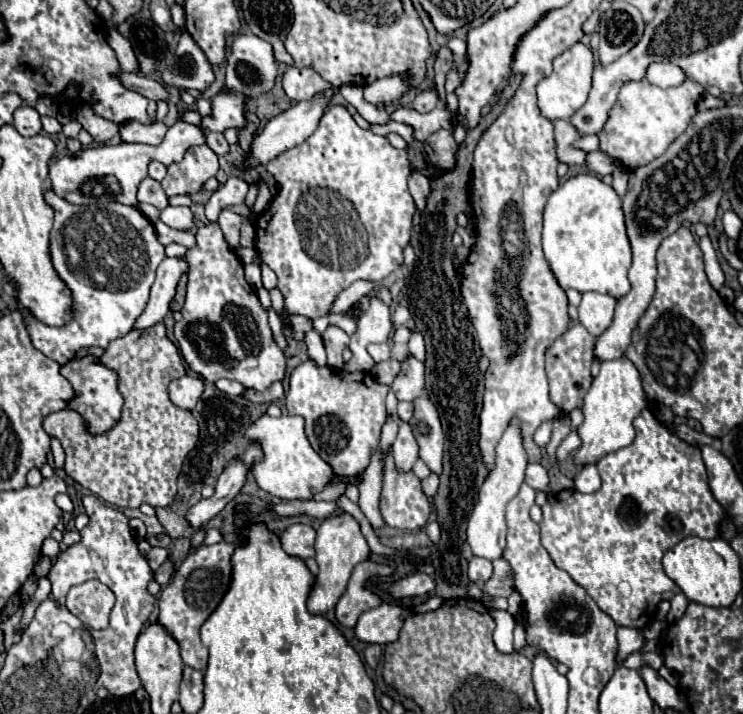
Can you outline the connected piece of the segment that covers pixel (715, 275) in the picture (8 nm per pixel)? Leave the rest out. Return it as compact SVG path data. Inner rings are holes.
M708 236L699 240L699 246L703 252L705 272L712 287L719 291L725 282L725 277L717 259L716 250Z

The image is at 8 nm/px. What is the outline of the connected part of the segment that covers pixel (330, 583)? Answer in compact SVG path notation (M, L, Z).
M338 511L338 515L328 517L320 527L318 527L318 537L316 537L316 561L320 567L320 573L316 575L316 587L312 589L308 597L308 609L312 613L328 613L330 609L336 607L338 599L346 591L348 579L354 571L354 567L360 561L366 561L370 557L370 547L360 531L360 523L344 511Z

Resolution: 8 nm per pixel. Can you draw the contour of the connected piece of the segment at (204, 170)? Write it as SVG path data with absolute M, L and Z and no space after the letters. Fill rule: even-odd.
M194 145L186 151L184 159L170 165L162 187L168 197L194 195L202 189L204 181L218 171L218 157L208 145Z

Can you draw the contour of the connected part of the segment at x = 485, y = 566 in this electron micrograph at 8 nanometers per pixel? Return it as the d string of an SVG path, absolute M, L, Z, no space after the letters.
M484 557L470 559L470 565L468 565L470 581L478 581L478 579L486 581L486 579L490 579L490 575L492 575L492 563L488 559L484 559Z

